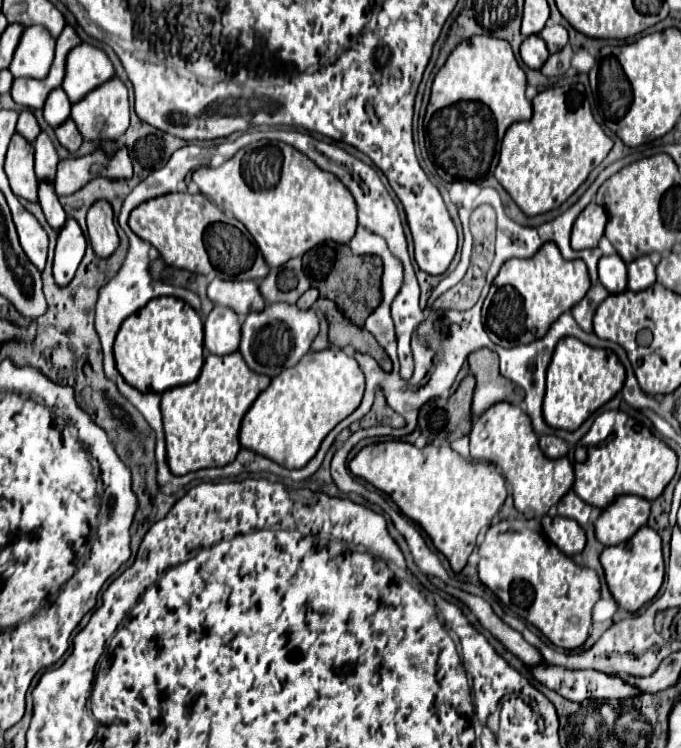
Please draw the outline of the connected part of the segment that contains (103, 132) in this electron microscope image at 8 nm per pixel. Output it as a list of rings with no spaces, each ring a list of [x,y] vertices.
[[[112,77],[106,83],[102,83],[100,87],[92,89],[92,93],[88,93],[86,97],[82,97],[78,103],[72,105],[72,119],[78,127],[78,131],[82,133],[84,139],[92,139],[92,141],[106,141],[106,139],[116,139],[120,137],[128,125],[130,125],[130,115],[128,115],[128,89],[126,85],[120,81],[120,77]]]

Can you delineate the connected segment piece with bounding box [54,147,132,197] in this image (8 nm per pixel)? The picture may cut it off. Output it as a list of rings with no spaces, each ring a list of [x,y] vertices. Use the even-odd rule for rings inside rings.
[[[118,149],[112,157],[106,157],[104,151],[94,151],[90,155],[78,159],[62,159],[58,163],[58,173],[54,179],[58,197],[78,191],[94,177],[120,179],[132,175],[132,161],[128,157],[128,149]]]

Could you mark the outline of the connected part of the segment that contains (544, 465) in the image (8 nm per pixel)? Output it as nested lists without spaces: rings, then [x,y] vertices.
[[[496,403],[476,419],[470,431],[470,455],[476,461],[488,461],[502,471],[504,479],[514,487],[514,507],[526,519],[544,517],[574,483],[568,459],[548,459],[538,447],[538,437],[528,423],[528,415],[510,403]]]

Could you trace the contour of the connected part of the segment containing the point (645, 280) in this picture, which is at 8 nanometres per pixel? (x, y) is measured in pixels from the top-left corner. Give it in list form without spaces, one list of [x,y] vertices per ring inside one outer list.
[[[648,255],[632,261],[628,265],[628,289],[630,291],[644,291],[656,283],[654,265]]]

